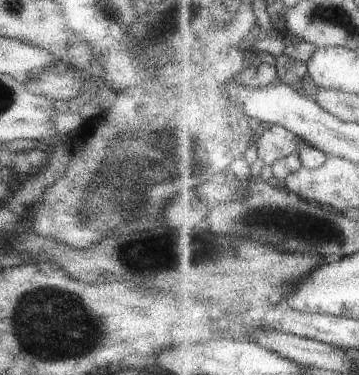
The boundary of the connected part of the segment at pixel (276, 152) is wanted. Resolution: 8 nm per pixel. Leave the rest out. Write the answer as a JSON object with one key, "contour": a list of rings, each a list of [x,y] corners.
{"contour":[[[273,124],[256,140],[258,157],[264,165],[274,165],[277,161],[296,153],[300,149],[299,135],[284,126]]]}

